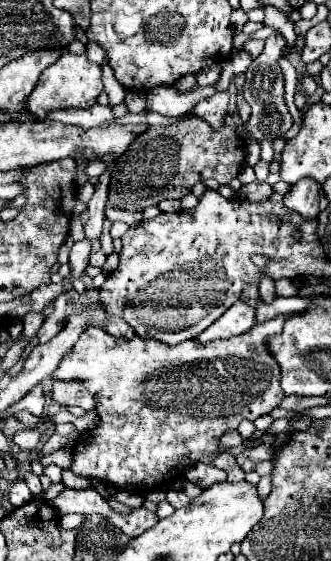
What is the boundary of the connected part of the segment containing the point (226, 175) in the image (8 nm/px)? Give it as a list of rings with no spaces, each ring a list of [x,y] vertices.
[[[185,114],[169,126],[149,126],[119,156],[111,172],[109,202],[123,210],[145,210],[161,200],[181,200],[191,194],[193,184],[207,178],[229,184],[245,168],[245,156],[245,140],[227,124],[213,130],[203,118]]]

